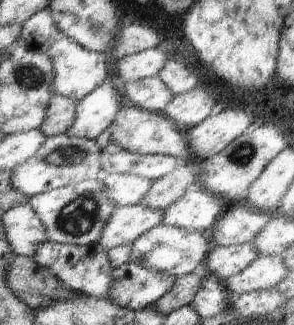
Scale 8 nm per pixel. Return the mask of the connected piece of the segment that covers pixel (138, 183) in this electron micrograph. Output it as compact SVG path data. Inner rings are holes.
M110 173L102 175L102 183L107 187L107 197L117 206L125 206L139 204L152 188L154 180L132 174Z

